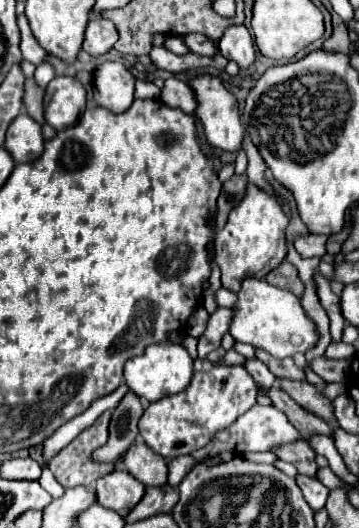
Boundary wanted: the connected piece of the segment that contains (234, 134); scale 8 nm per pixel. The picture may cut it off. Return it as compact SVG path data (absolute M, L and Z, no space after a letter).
M195 75L189 81L189 87L195 93L195 101L197 101L197 109L195 115L201 121L203 129L205 129L205 137L207 141L215 147L215 149L223 149L223 151L239 151L241 149L241 139L243 139L243 125L239 121L239 103L237 97L225 89L221 77L217 75Z

